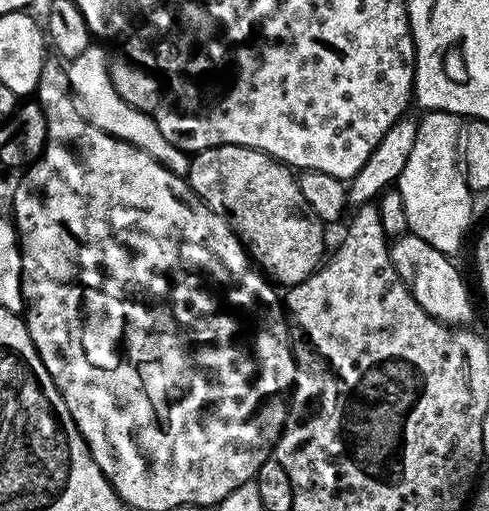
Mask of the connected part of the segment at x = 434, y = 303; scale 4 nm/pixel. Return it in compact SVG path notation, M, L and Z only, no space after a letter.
M404 234L396 236L390 241L391 261L399 275L409 278L411 293L417 302L435 320L442 320L444 324L463 326L471 316L471 296L467 293L467 284L461 273L455 269L455 260L446 256L441 250L429 246L420 236Z

